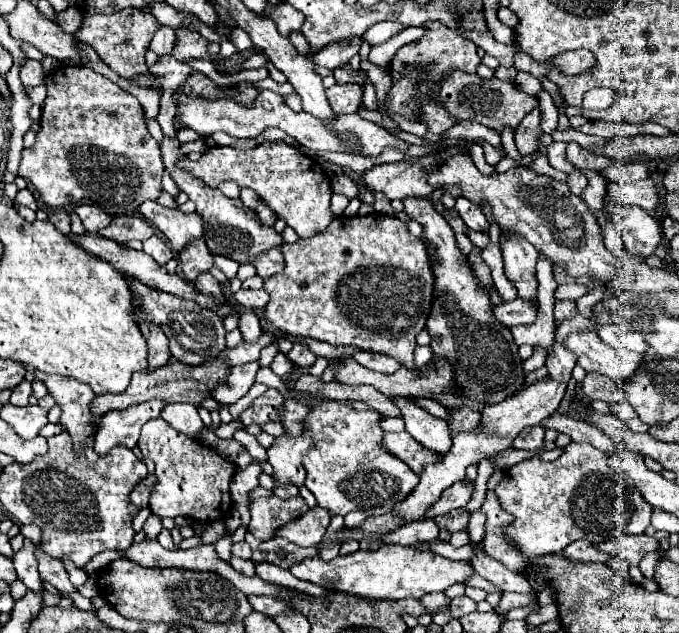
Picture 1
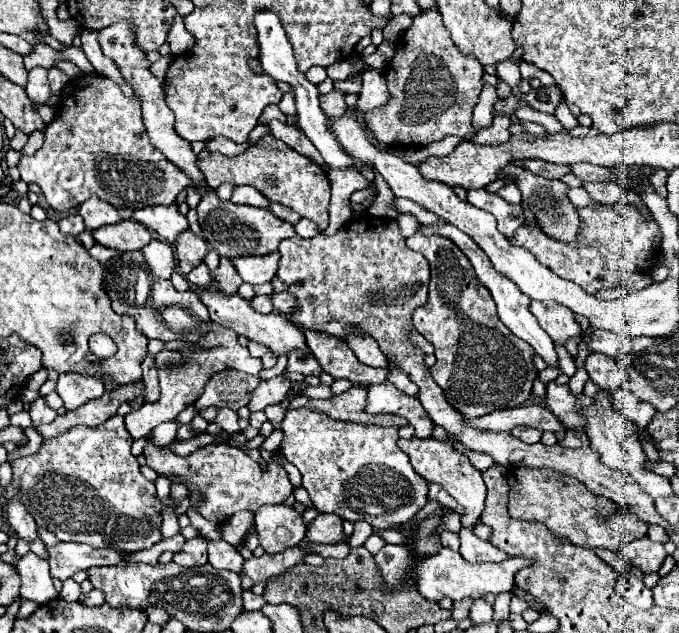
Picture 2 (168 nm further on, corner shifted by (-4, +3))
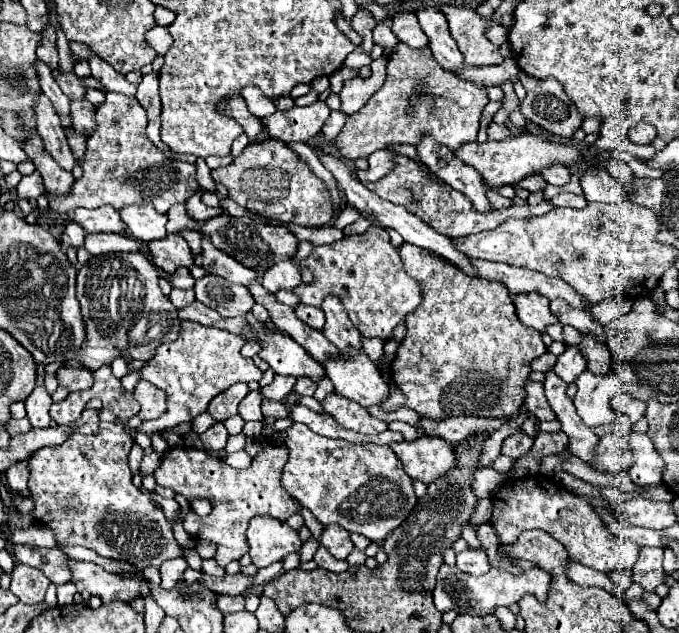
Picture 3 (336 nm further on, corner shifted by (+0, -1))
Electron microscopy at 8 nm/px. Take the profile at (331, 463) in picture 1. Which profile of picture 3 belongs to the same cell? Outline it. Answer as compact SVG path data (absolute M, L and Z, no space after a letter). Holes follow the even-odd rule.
M294 422L290 428L286 428L286 448L290 452L290 458L284 466L282 484L288 490L288 494L298 498L324 526L340 524L350 532L364 534L372 542L382 542L392 530L396 530L404 522L404 518L418 500L410 476L402 472L402 462L398 460L398 456L394 456L394 450L390 446L350 444L346 440L330 440L326 436L310 432L306 424Z

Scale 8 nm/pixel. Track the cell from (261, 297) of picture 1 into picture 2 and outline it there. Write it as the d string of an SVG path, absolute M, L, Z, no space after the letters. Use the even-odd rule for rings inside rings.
M290 292L272 294L272 304L274 304L274 310L280 314L294 314L298 310L298 302Z

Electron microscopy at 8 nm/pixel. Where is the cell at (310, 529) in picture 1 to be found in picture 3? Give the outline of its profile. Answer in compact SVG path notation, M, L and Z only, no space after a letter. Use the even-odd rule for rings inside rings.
M338 524L326 526L322 530L320 546L324 546L334 558L340 558L340 560L344 560L352 552L352 548L354 548L354 544L350 540L350 534L342 526L338 526Z

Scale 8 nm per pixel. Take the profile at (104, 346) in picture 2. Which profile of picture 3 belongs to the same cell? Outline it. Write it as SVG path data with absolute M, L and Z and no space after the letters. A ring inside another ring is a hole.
M128 252L128 254L102 254L92 256L80 270L76 292L82 306L82 314L86 320L86 340L80 346L76 358L86 364L92 372L100 366L111 364L112 360L121 357L121 351L128 352L134 360L148 362L150 350L156 350L160 344L168 340L176 340L178 332L182 330L180 318L176 318L178 310L172 306L170 298L162 294L158 286L158 268L142 254L142 252Z

